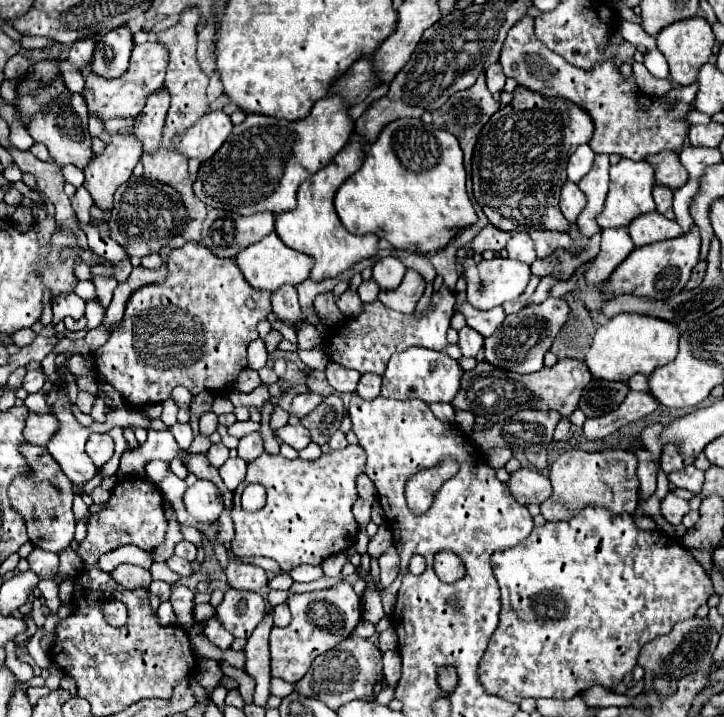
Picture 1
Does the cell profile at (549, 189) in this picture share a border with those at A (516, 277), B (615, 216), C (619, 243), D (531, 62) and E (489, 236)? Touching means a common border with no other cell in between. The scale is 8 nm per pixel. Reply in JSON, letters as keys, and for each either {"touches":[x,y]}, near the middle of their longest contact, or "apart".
{"A":"apart","B":"apart","C":"apart","D":{"touches":[564,100]},"E":{"touches":[500,228]}}

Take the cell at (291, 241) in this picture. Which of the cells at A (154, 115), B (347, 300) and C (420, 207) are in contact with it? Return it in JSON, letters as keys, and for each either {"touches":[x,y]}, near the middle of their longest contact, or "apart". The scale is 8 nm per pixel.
{"A":"apart","B":"apart","C":{"touches":[335,208]}}

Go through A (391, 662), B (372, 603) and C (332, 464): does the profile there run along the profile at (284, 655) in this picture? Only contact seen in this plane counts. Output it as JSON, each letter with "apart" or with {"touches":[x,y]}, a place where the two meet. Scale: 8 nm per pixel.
{"A":"apart","B":{"touches":[361,609]},"C":"apart"}

